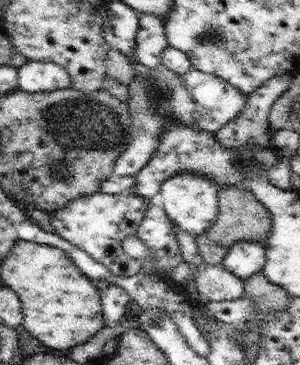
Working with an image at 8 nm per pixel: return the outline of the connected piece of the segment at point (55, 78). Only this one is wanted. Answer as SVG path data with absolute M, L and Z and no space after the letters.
M28 60L18 68L18 75L18 86L25 92L49 92L71 87L67 70L54 62Z

